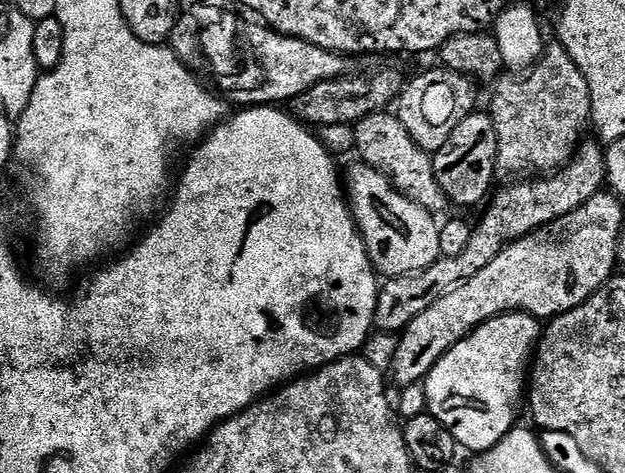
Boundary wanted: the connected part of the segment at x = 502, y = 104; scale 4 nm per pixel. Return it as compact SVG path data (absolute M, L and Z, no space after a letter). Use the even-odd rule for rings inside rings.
M562 44L548 45L543 57L523 77L503 76L494 83L495 91L491 94L489 113L496 125L497 140L499 141L500 171L508 170L511 176L523 176L526 170L536 170L539 176L547 176L558 172L575 156L584 141L583 129L588 129L591 120L591 97L589 84L585 76L581 76L581 68L573 64L573 56Z

